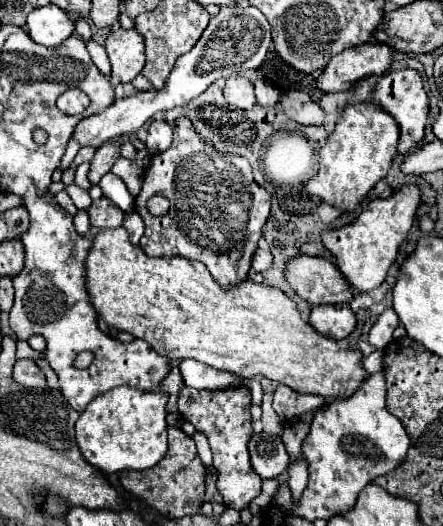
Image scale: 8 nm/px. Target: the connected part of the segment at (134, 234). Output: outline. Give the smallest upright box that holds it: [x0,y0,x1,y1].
[122,213,144,245]

